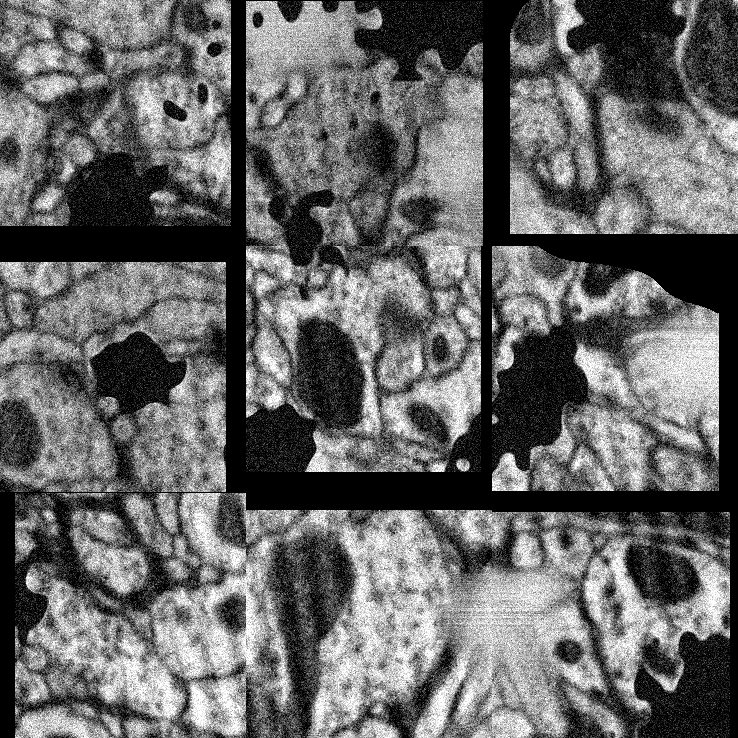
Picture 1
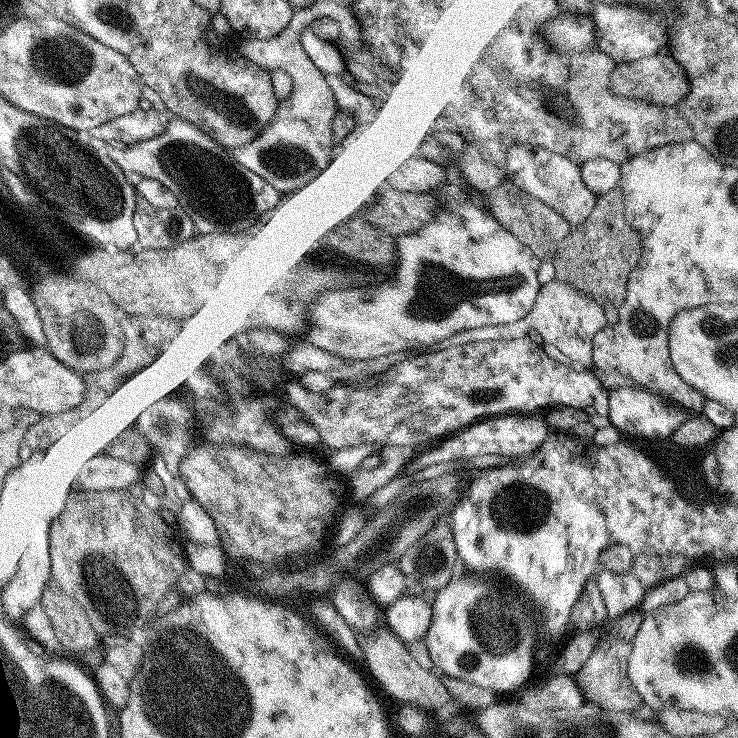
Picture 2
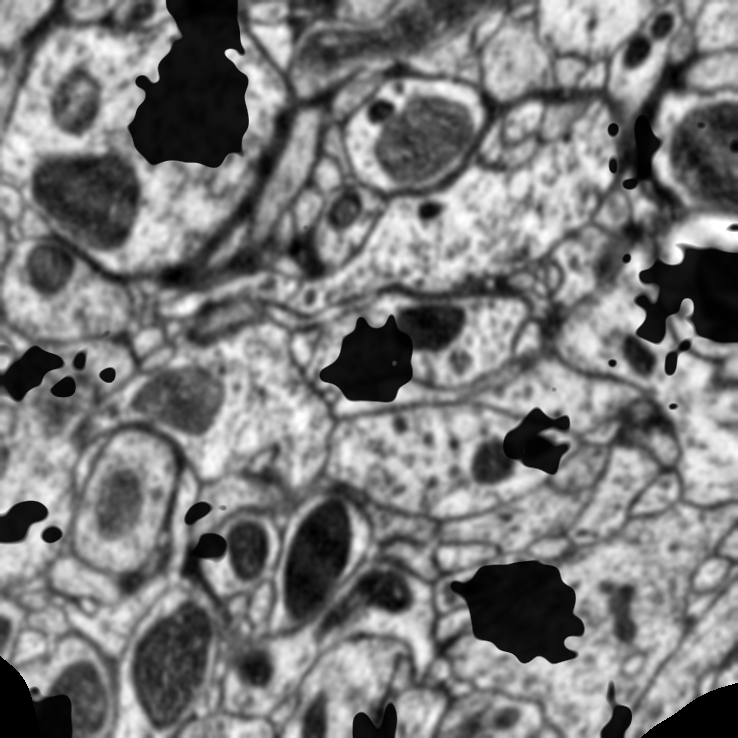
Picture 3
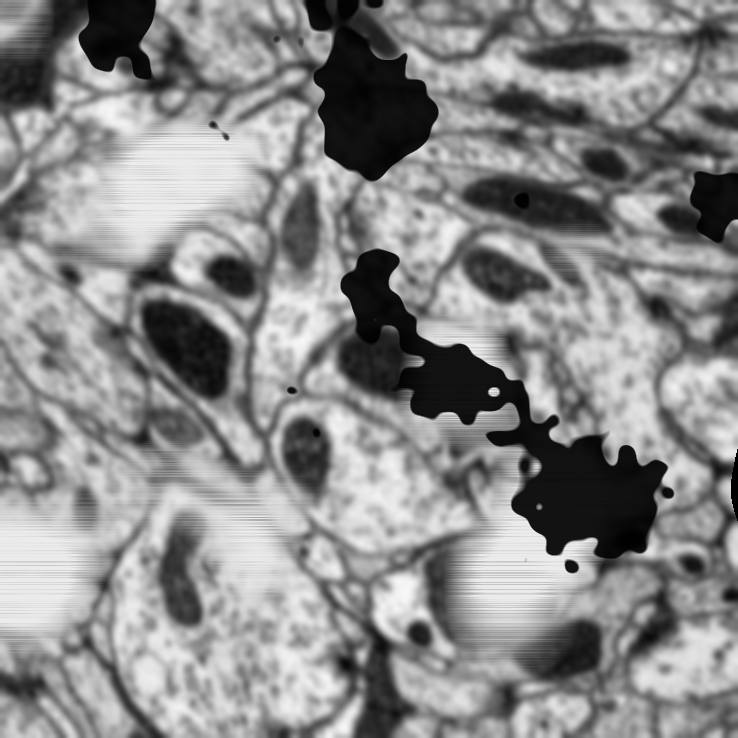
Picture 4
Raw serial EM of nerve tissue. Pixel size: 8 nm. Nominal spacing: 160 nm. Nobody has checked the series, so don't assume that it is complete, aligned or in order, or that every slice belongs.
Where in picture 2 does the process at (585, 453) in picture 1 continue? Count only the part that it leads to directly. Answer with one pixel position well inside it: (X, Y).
(533, 171)

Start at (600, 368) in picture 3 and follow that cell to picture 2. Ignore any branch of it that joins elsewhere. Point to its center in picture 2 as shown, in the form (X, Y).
(703, 239)

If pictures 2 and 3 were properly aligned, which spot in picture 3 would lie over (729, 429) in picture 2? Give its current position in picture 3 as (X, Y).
(669, 208)

